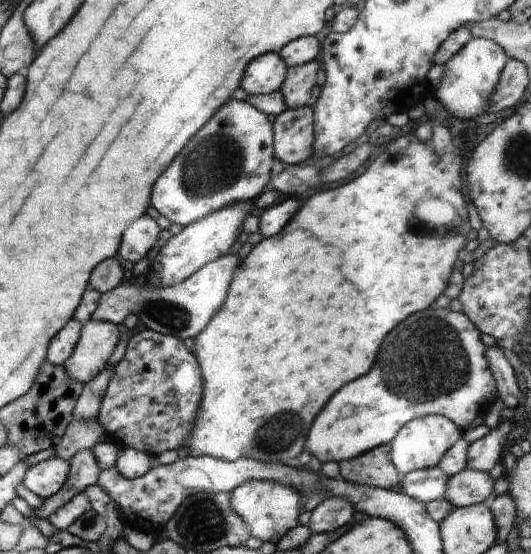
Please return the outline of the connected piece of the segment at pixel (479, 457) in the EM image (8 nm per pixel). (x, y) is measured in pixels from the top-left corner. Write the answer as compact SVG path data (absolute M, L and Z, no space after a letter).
M501 421L495 430L473 442L469 446L466 468L490 472L495 464L501 461L500 453L514 425L514 421Z

